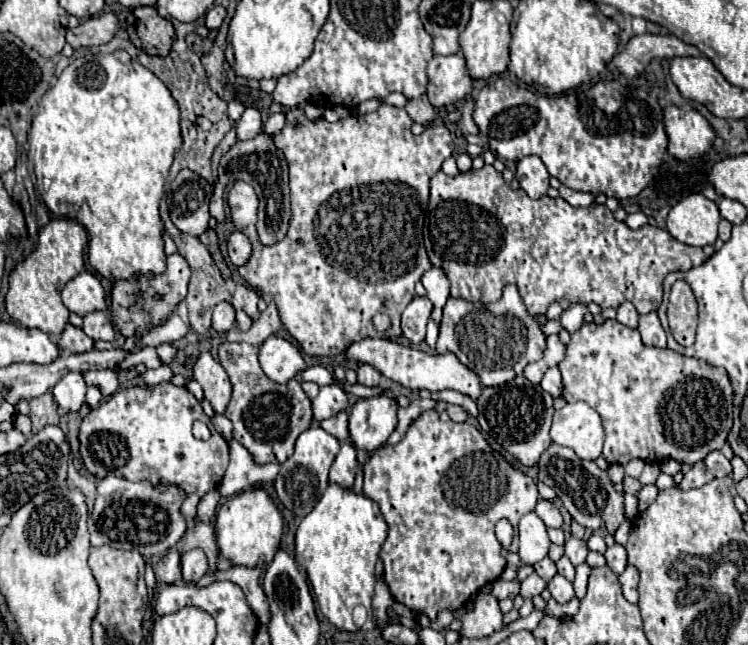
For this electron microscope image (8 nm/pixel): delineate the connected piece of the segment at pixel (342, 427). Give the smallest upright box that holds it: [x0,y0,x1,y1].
[318,410,350,440]

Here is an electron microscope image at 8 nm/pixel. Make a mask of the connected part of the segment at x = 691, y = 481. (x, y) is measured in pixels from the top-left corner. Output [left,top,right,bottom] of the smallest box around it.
[678,452,732,490]

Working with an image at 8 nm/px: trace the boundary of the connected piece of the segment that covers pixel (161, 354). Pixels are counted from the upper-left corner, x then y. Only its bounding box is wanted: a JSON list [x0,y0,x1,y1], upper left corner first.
[156,344,176,364]

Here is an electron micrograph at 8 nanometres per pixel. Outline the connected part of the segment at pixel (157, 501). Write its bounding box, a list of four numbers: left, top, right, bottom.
[88,476,188,558]

